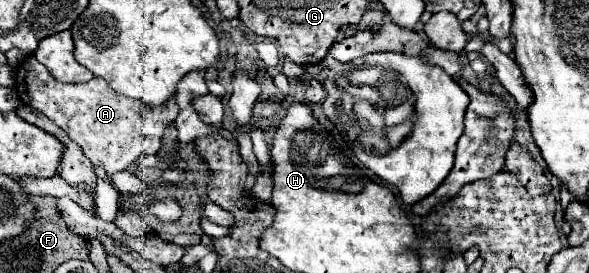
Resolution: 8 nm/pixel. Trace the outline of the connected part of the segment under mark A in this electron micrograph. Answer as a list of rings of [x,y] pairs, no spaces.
[[[29,57],[28,62],[18,66],[18,70],[16,70],[16,92],[18,92],[18,96],[24,104],[42,112],[52,122],[56,122],[60,128],[64,128],[68,132],[68,136],[82,148],[84,156],[92,164],[102,166],[106,170],[106,174],[110,174],[110,176],[126,170],[144,152],[156,154],[158,148],[162,146],[162,132],[178,116],[178,104],[176,104],[174,98],[170,98],[166,104],[150,106],[142,100],[126,98],[126,96],[112,92],[112,88],[108,88],[108,84],[100,78],[92,78],[90,82],[84,82],[84,84],[62,84],[56,78],[52,78],[50,72],[46,70],[46,66],[38,62],[35,57]]]

